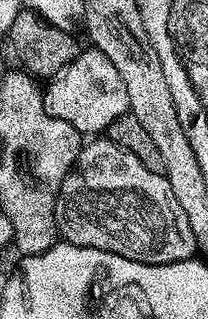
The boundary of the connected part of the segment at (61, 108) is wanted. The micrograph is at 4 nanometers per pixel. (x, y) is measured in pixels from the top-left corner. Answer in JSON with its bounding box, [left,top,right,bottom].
[43,47,128,135]

